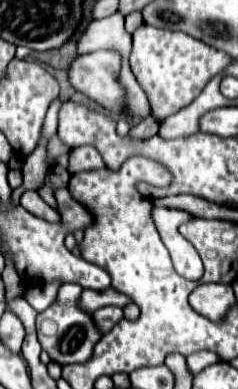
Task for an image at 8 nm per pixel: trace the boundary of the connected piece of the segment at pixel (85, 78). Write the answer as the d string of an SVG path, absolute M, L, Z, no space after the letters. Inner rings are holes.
M97 51L91 55L83 55L71 61L67 69L69 83L103 109L111 111L119 117L121 135L129 131L129 117L123 115L123 89L117 85L119 73L119 57L115 53Z

